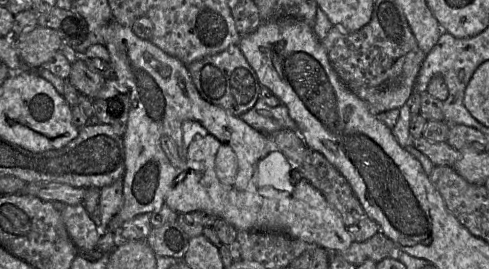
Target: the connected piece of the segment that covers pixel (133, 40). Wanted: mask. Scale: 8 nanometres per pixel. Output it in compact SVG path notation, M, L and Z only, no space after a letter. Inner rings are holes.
M115 21L105 27L104 46L114 66L115 78L128 87L131 99L127 127L122 135L126 164L123 175L123 205L109 224L110 231L120 235L120 229L125 222L140 214L158 212L166 205L177 213L201 211L215 215L237 230L283 233L321 246L328 252L342 252L351 246L354 239L341 215L300 173L294 171L291 175L292 170L285 158L280 158L282 162L279 165L285 164L290 170L289 175L286 167L278 172L275 168L264 172L263 159L271 152L279 152L278 146L268 135L247 125L241 118L204 100L191 79L187 65L151 41L139 38L130 27ZM261 181L263 185L268 182L276 190L261 193Z

